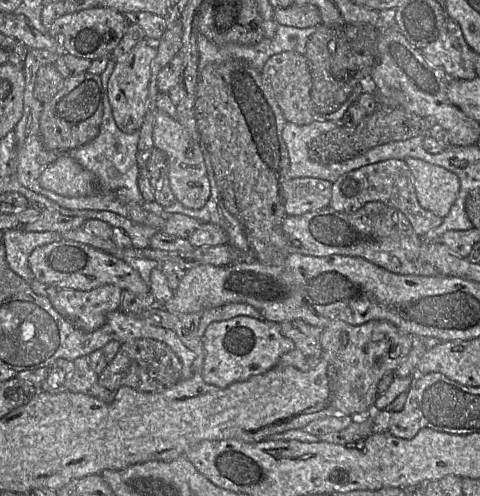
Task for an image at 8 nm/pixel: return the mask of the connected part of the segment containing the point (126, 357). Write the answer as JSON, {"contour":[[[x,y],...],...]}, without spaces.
{"contour":[[[142,338],[125,342],[99,374],[95,397],[105,403],[111,403],[122,386],[141,392],[163,391],[180,380],[181,368],[182,364],[177,355],[161,341]]]}

